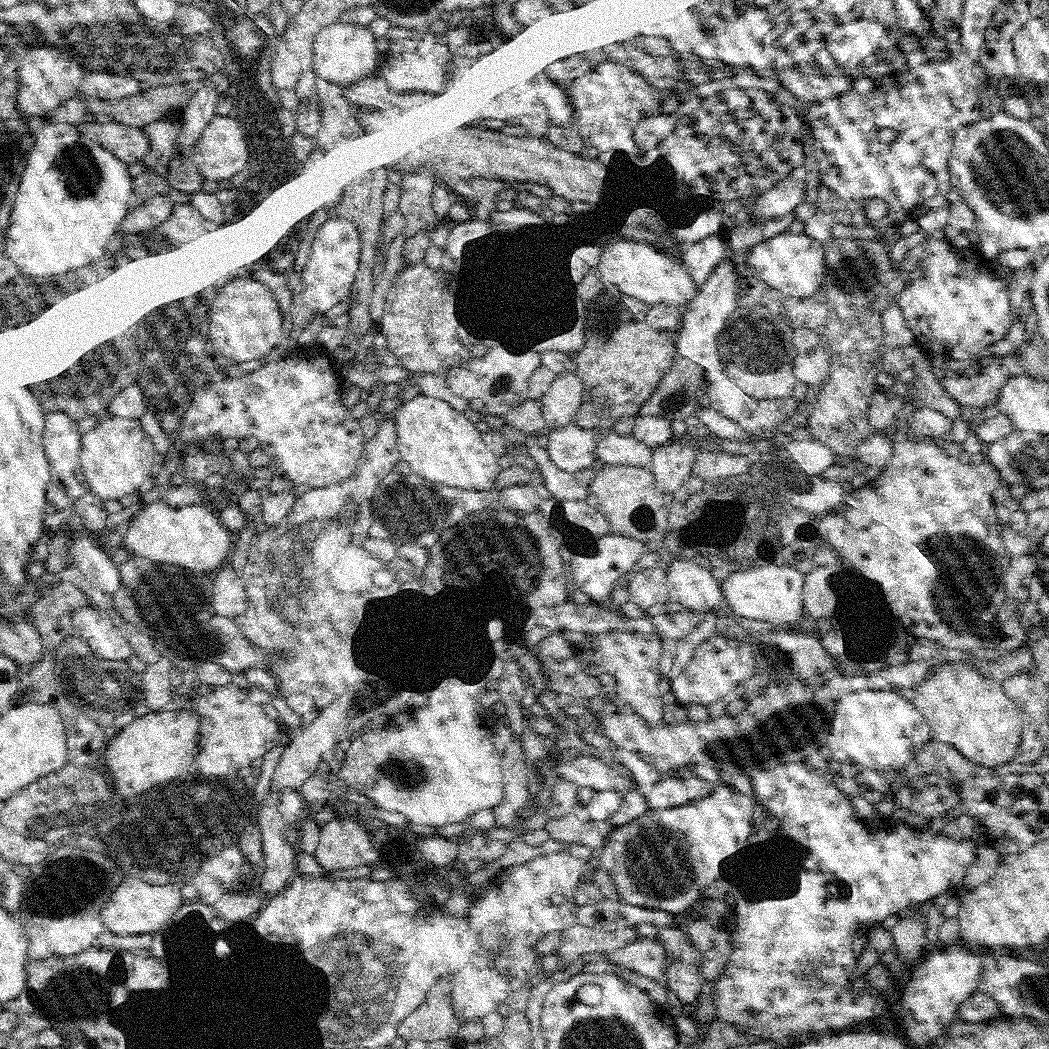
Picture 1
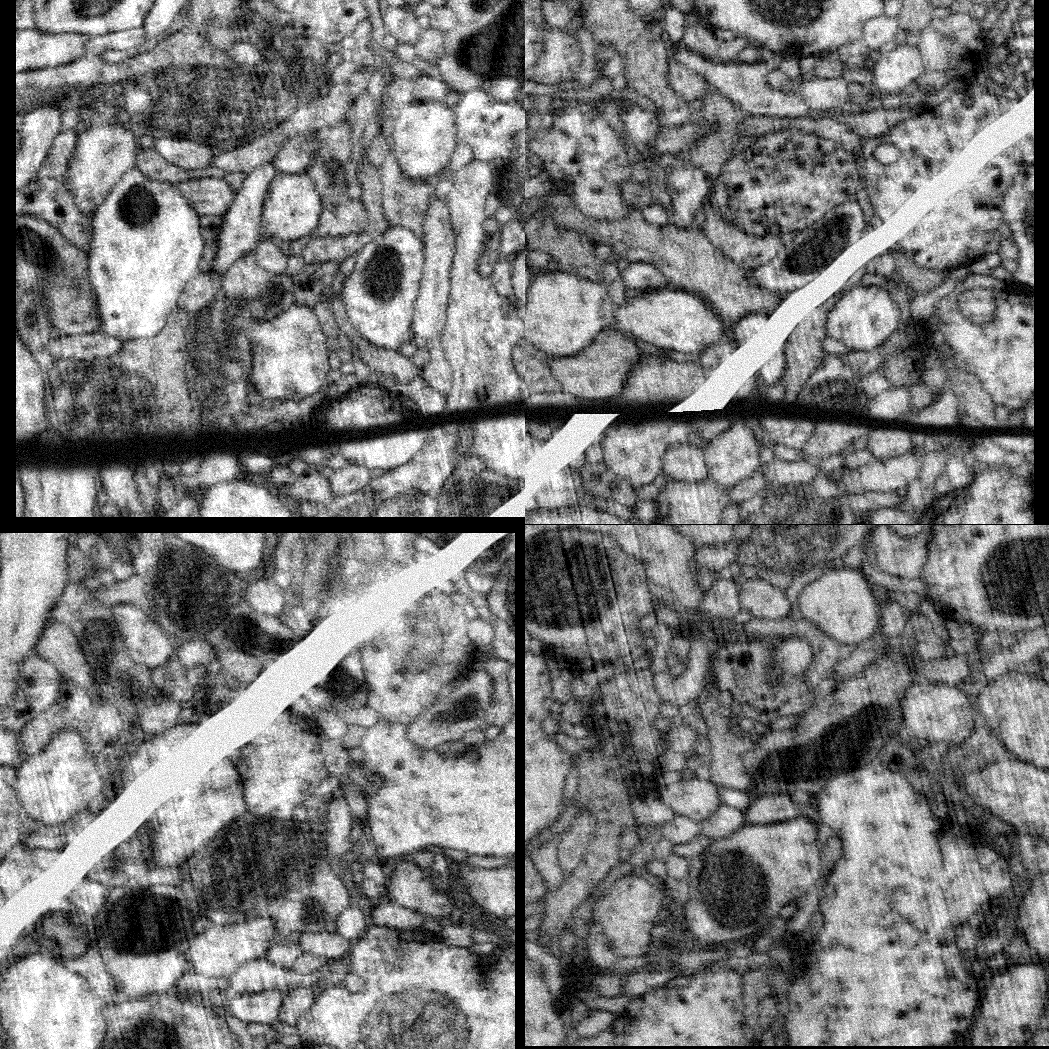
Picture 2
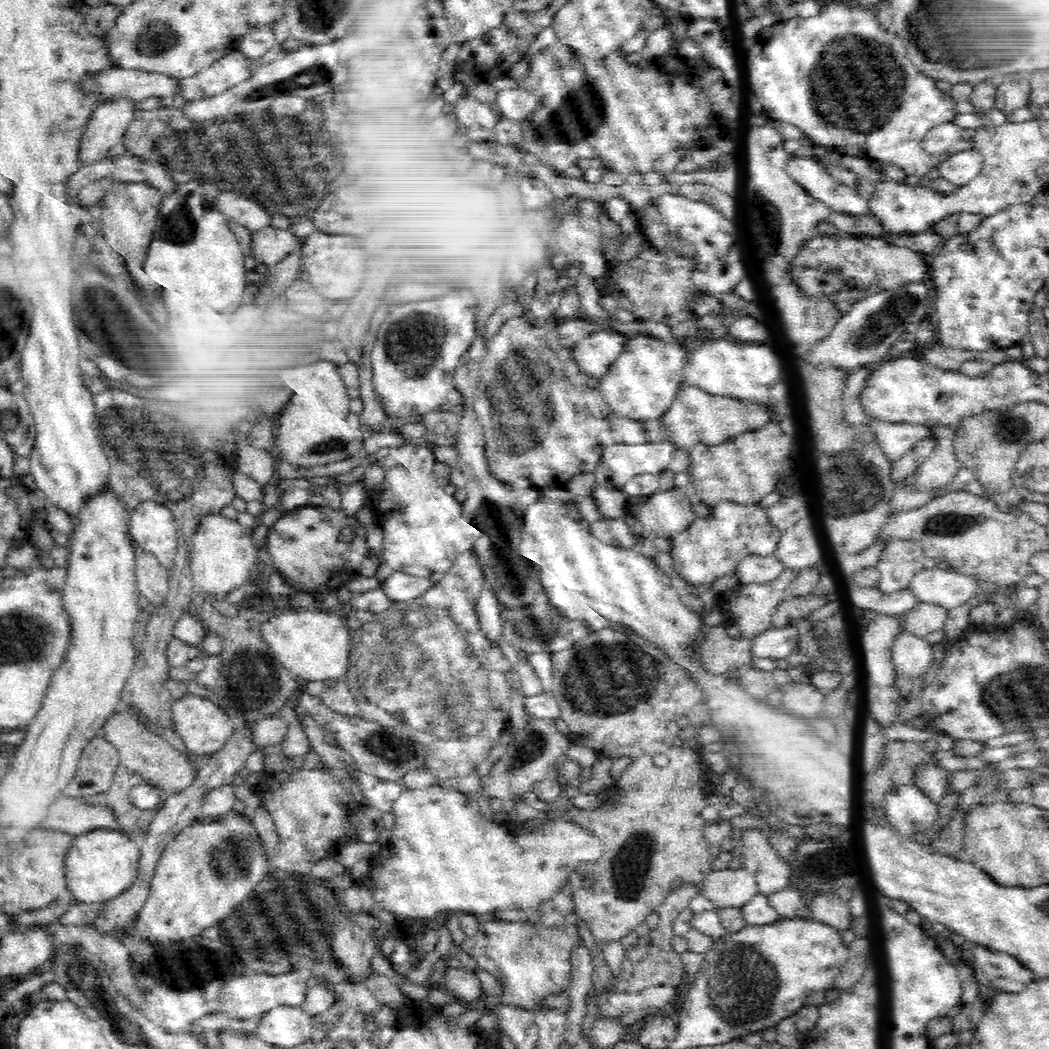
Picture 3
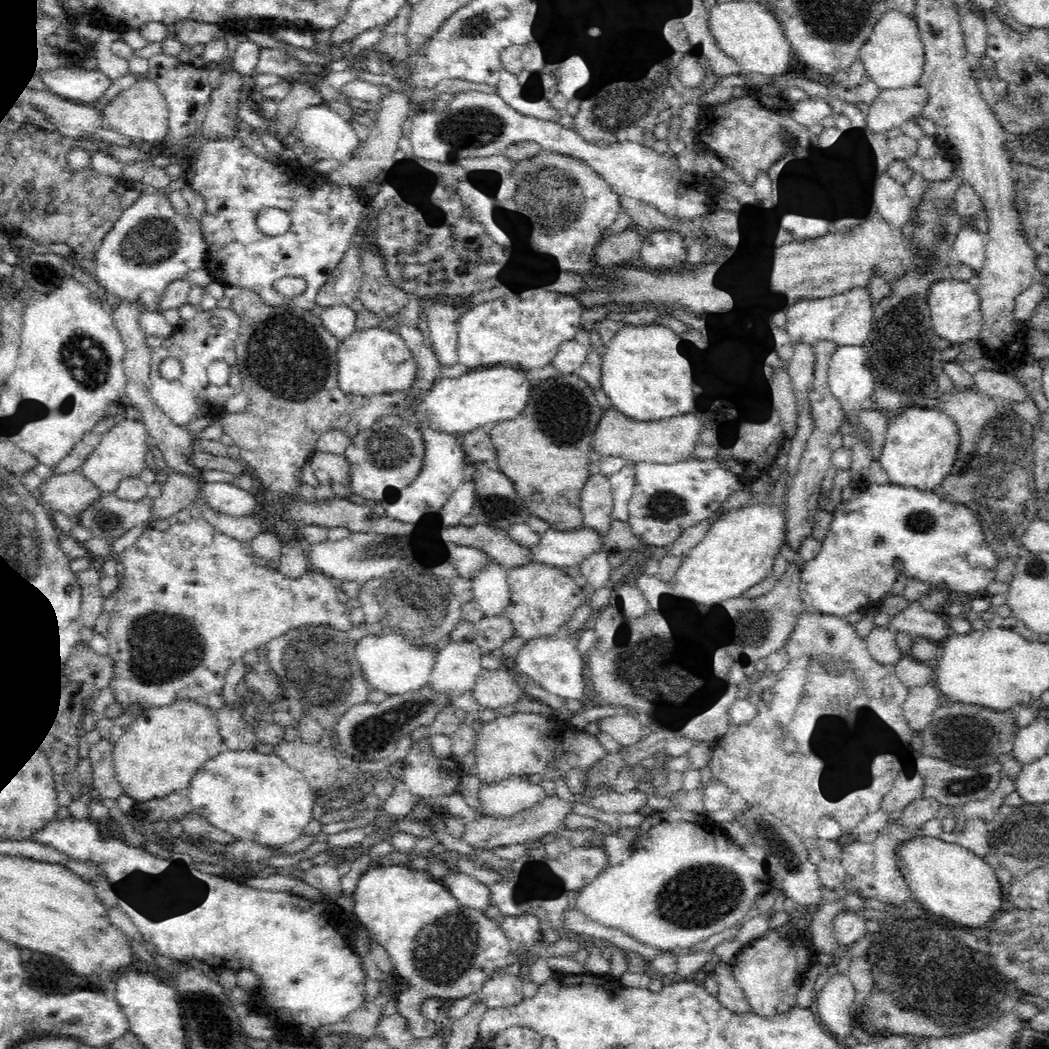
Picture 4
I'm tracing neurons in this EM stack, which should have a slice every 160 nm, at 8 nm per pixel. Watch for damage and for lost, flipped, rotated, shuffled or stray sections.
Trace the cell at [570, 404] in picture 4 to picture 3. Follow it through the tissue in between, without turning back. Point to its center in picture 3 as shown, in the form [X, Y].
[746, 469]

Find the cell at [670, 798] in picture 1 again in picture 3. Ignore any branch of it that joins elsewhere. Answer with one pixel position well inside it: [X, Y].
[830, 909]

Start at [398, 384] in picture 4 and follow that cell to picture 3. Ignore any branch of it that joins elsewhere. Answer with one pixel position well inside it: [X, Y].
[911, 391]

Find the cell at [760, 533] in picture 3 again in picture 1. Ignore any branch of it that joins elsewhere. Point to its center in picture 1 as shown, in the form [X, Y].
[572, 449]

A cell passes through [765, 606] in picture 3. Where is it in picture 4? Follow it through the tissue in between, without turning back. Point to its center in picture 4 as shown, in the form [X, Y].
[540, 599]

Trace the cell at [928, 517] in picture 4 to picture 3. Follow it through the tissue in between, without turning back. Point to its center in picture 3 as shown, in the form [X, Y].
[426, 528]

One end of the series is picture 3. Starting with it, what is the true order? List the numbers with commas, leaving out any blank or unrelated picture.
3, 2, 1, 4

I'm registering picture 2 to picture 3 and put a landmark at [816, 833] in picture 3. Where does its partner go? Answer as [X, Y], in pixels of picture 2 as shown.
[776, 734]

